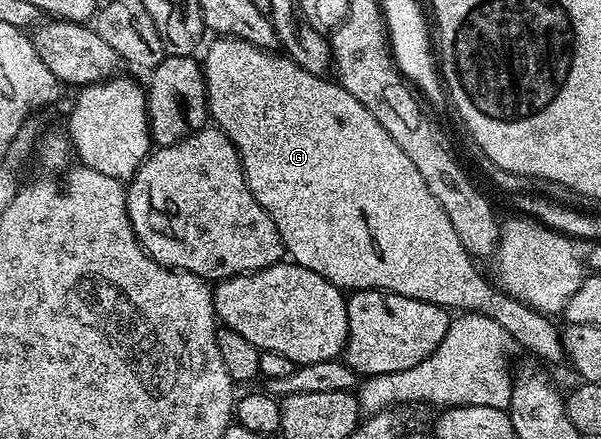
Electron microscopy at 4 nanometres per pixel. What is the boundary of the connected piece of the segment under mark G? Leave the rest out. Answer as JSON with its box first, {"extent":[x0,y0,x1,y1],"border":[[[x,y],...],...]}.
{"extent":[201,36,565,362],"border":[[[215,36],[210,39],[212,42],[207,46],[207,55],[201,58],[203,68],[203,79],[207,85],[207,113],[210,121],[229,140],[235,145],[235,150],[239,153],[239,162],[243,165],[243,175],[249,184],[249,192],[265,208],[265,212],[277,224],[277,232],[283,241],[283,248],[286,257],[292,262],[296,262],[301,268],[309,268],[309,272],[317,272],[317,276],[325,276],[334,286],[338,286],[344,292],[354,292],[356,290],[382,290],[389,294],[400,294],[409,296],[413,300],[425,300],[434,306],[441,306],[451,312],[470,312],[473,314],[484,314],[509,332],[512,343],[517,344],[523,350],[528,350],[531,354],[536,354],[543,362],[563,362],[565,355],[563,353],[563,336],[560,327],[554,326],[552,319],[546,314],[538,313],[532,306],[527,306],[523,302],[516,301],[515,298],[508,297],[501,290],[497,289],[490,277],[487,278],[478,270],[476,259],[461,244],[457,237],[457,232],[453,224],[449,224],[449,216],[445,216],[445,208],[425,188],[425,180],[421,180],[421,172],[417,172],[417,164],[401,152],[401,144],[377,124],[373,112],[361,104],[345,88],[340,86],[338,81],[332,80],[327,76],[310,74],[305,68],[301,68],[296,62],[291,61],[286,56],[275,56],[268,49],[261,46],[254,46],[253,43],[247,42],[243,38],[225,38]]]}

